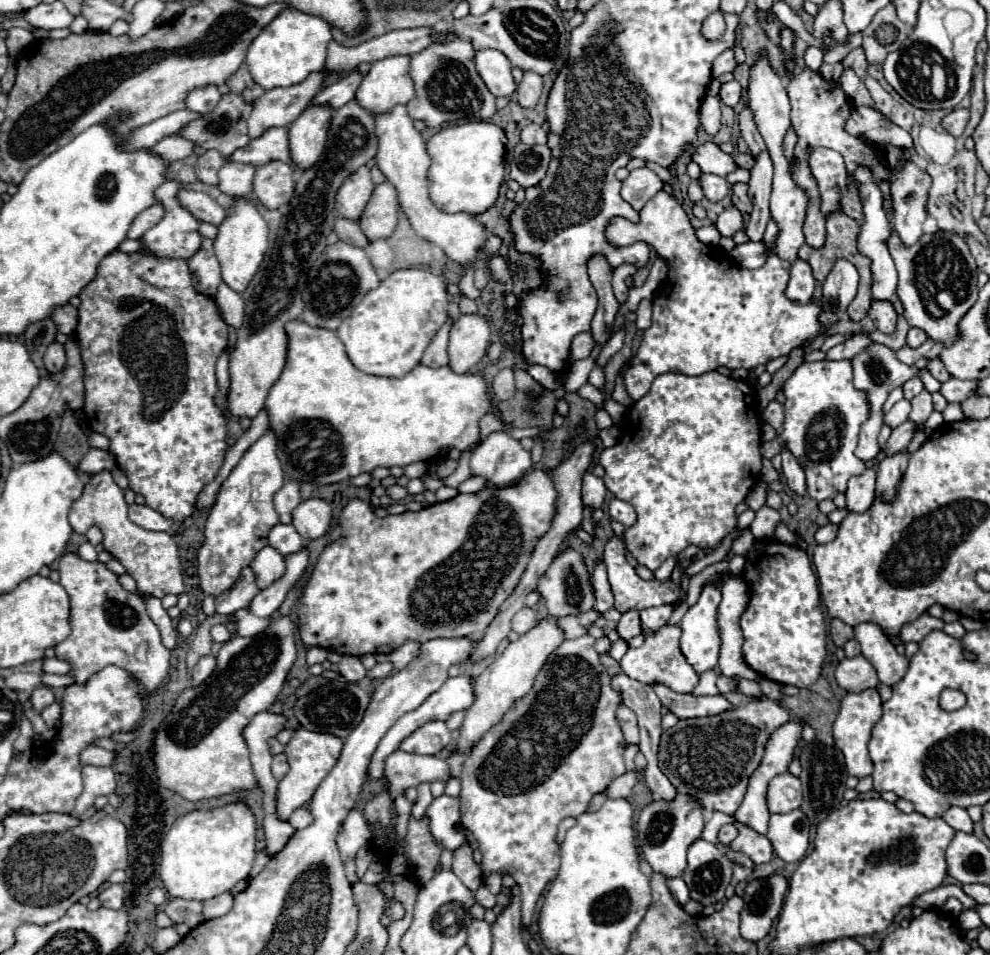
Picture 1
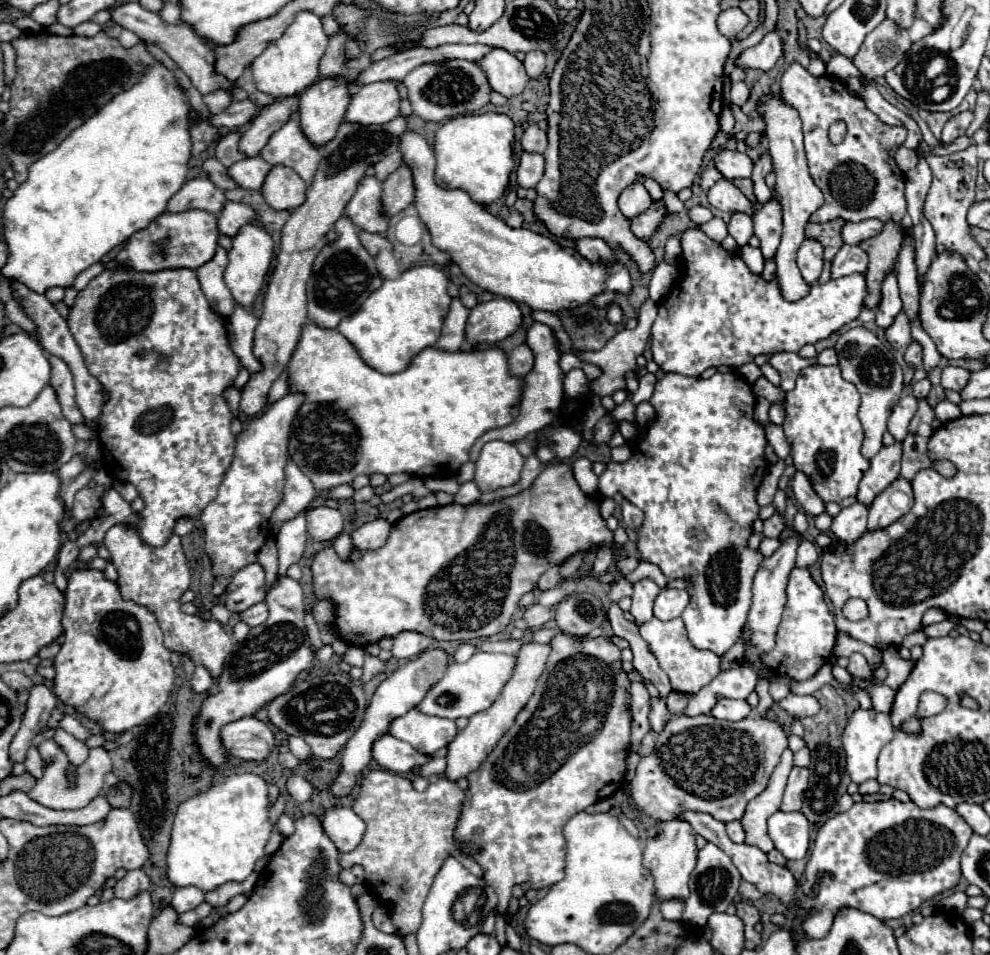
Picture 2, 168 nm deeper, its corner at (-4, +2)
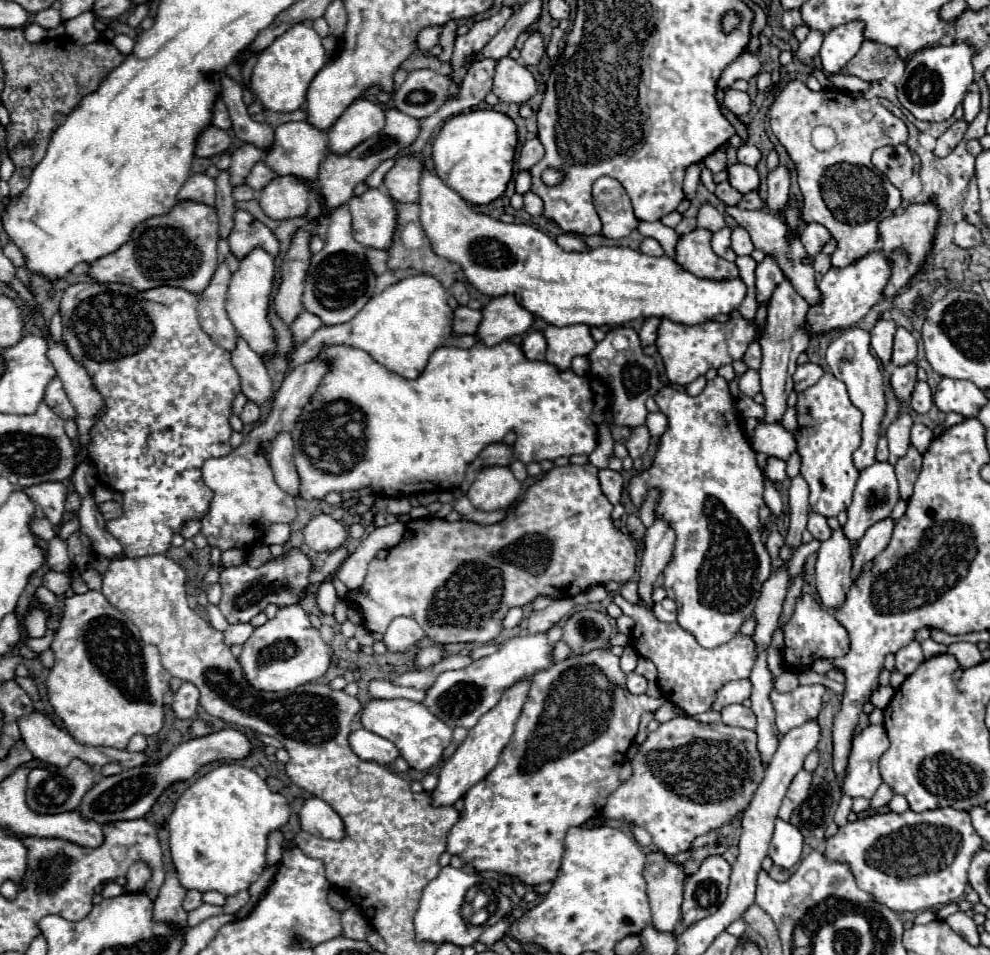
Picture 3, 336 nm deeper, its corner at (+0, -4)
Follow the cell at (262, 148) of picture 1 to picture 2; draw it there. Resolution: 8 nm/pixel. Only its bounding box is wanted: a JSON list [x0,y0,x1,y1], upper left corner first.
[260,119,322,183]

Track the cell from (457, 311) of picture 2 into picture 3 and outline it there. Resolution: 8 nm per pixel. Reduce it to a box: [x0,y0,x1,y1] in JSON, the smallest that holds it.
[454,307,482,335]

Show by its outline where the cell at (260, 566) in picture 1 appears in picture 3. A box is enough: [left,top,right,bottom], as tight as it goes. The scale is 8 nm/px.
[238,605,332,691]

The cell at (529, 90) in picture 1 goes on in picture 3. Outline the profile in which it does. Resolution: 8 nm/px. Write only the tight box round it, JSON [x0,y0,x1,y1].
[520,31,546,65]

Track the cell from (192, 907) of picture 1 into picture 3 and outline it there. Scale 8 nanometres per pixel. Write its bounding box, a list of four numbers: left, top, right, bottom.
[184,891,202,911]

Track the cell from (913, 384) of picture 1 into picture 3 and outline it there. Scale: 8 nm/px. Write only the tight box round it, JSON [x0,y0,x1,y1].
[910,381,932,413]

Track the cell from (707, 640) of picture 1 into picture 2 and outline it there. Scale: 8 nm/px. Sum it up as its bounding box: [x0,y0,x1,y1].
[600,373,768,655]

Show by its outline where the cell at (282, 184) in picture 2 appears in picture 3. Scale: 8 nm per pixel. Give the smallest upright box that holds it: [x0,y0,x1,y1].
[260,175,308,219]

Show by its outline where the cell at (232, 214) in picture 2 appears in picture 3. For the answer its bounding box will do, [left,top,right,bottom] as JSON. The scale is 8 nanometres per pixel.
[228,211,280,259]

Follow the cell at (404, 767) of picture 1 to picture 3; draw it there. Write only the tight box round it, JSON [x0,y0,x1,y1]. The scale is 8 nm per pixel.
[348,729,398,765]

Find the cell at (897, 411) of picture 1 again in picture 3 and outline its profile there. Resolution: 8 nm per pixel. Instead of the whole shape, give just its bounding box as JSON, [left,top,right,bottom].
[886,413,912,465]

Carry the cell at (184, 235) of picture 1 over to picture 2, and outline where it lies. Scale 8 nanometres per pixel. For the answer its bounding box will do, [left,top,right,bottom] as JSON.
[116,211,218,271]

